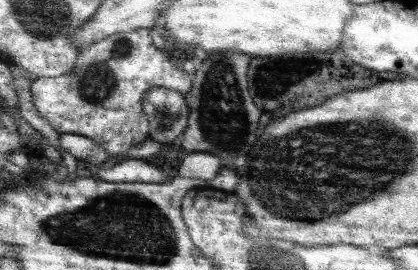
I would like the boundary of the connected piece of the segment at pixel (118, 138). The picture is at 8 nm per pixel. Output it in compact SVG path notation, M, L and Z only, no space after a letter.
M141 29L107 36L82 48L82 52L79 52L78 64L70 73L56 78L35 79L32 82L32 94L39 114L42 114L43 118L47 119L60 134L78 134L95 140L97 144L101 144L101 148L107 150L111 162L131 156L141 142L150 139L151 123L143 109L145 92L161 86L161 88L179 90L181 94L187 95L193 88L194 75L175 68L173 62L155 47L149 31L150 29Z

